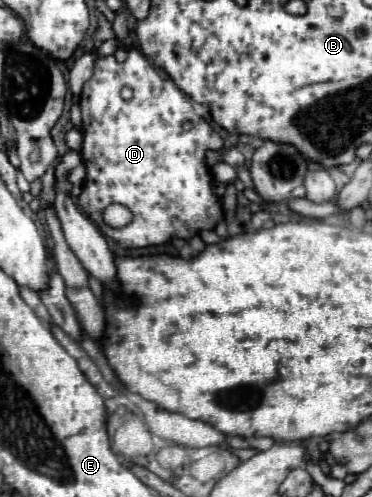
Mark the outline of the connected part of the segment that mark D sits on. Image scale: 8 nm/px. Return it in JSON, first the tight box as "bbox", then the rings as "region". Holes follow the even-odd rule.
{"bbox":[78,50,224,248],"region":[[[130,50],[126,62],[122,64],[118,64],[114,56],[96,58],[94,74],[84,84],[80,94],[80,108],[84,120],[82,158],[88,176],[78,202],[82,210],[98,224],[104,236],[116,240],[122,248],[144,248],[164,244],[172,236],[190,238],[200,230],[214,230],[224,212],[220,198],[212,194],[212,174],[204,164],[204,154],[208,150],[220,150],[222,138],[194,112],[190,98],[172,80],[164,80],[156,74],[146,56],[138,50]],[[110,204],[128,206],[134,220],[124,228],[106,226],[102,212]]]}

